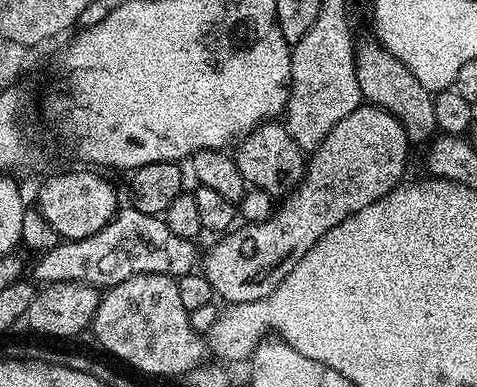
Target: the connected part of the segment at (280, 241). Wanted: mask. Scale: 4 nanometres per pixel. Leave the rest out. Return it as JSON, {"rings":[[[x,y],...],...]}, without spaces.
{"rings":[[[363,105],[348,113],[344,121],[336,121],[332,133],[328,133],[328,137],[318,146],[317,151],[309,156],[306,175],[300,186],[273,208],[273,214],[266,221],[243,222],[235,226],[219,238],[222,240],[207,255],[205,253],[201,256],[201,274],[206,276],[208,285],[212,285],[215,296],[223,304],[229,305],[260,301],[271,295],[280,285],[280,281],[284,281],[284,277],[288,277],[288,273],[296,269],[296,265],[306,256],[308,249],[312,249],[316,241],[320,241],[320,237],[328,233],[328,229],[336,229],[336,225],[352,217],[352,213],[360,213],[360,209],[372,205],[372,201],[380,201],[380,197],[384,197],[403,182],[402,174],[406,171],[406,158],[409,157],[410,150],[412,144],[406,138],[404,125],[400,125],[400,121],[392,117],[392,113],[379,107]]]}

